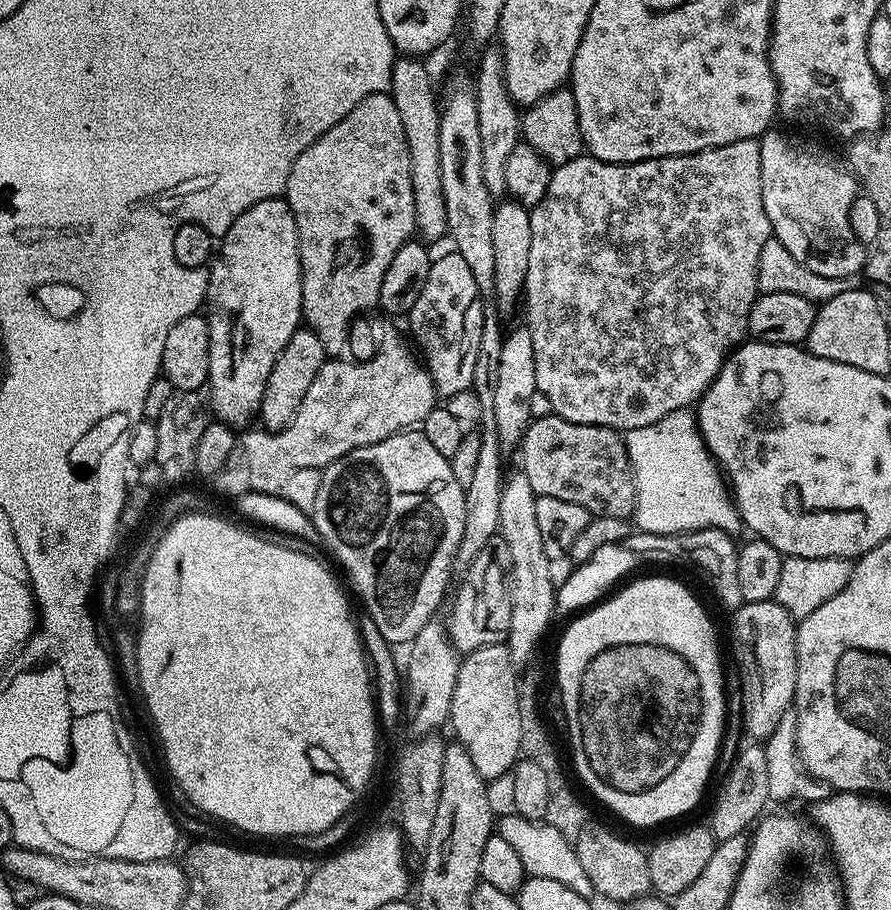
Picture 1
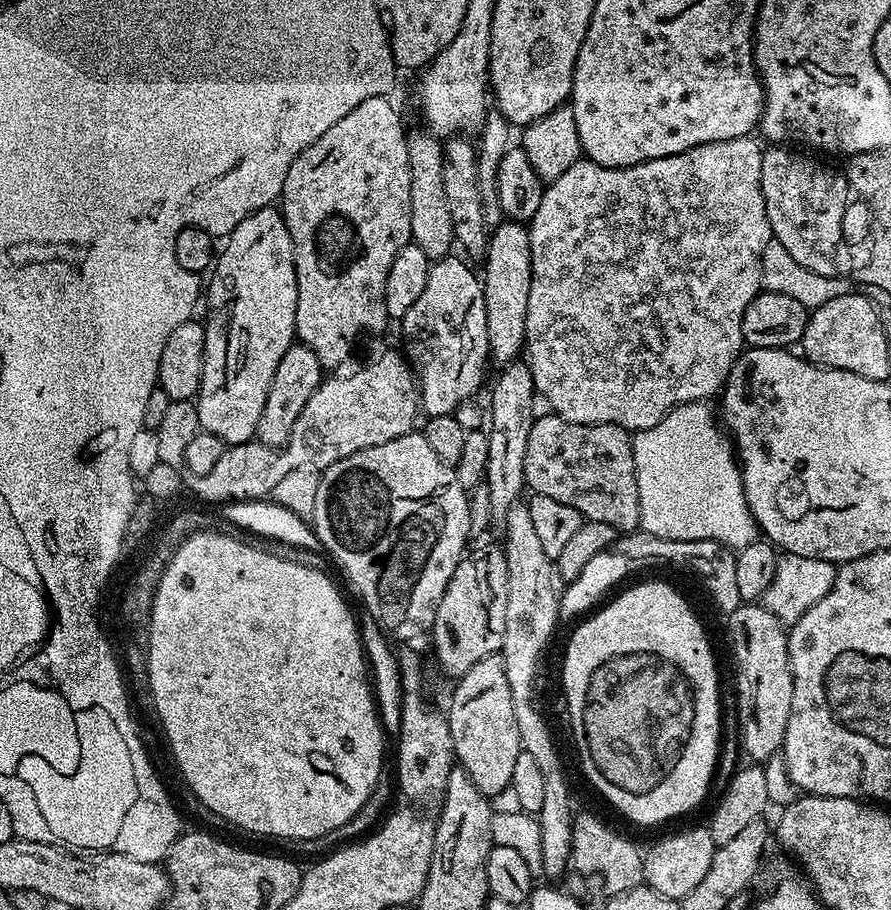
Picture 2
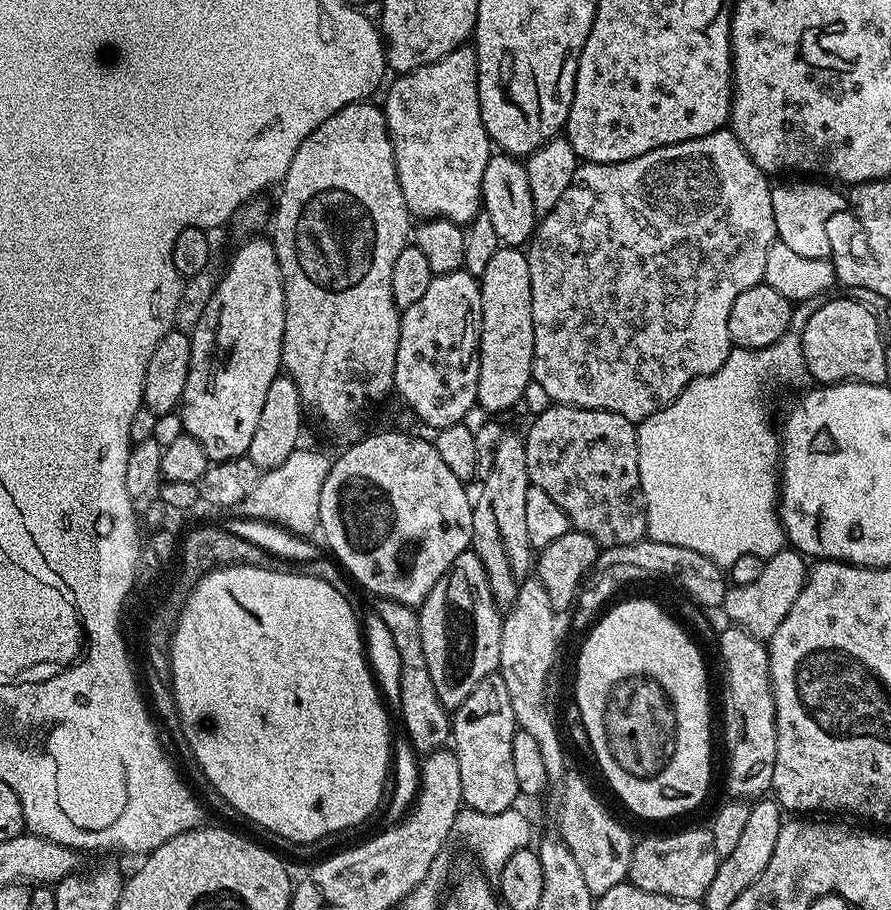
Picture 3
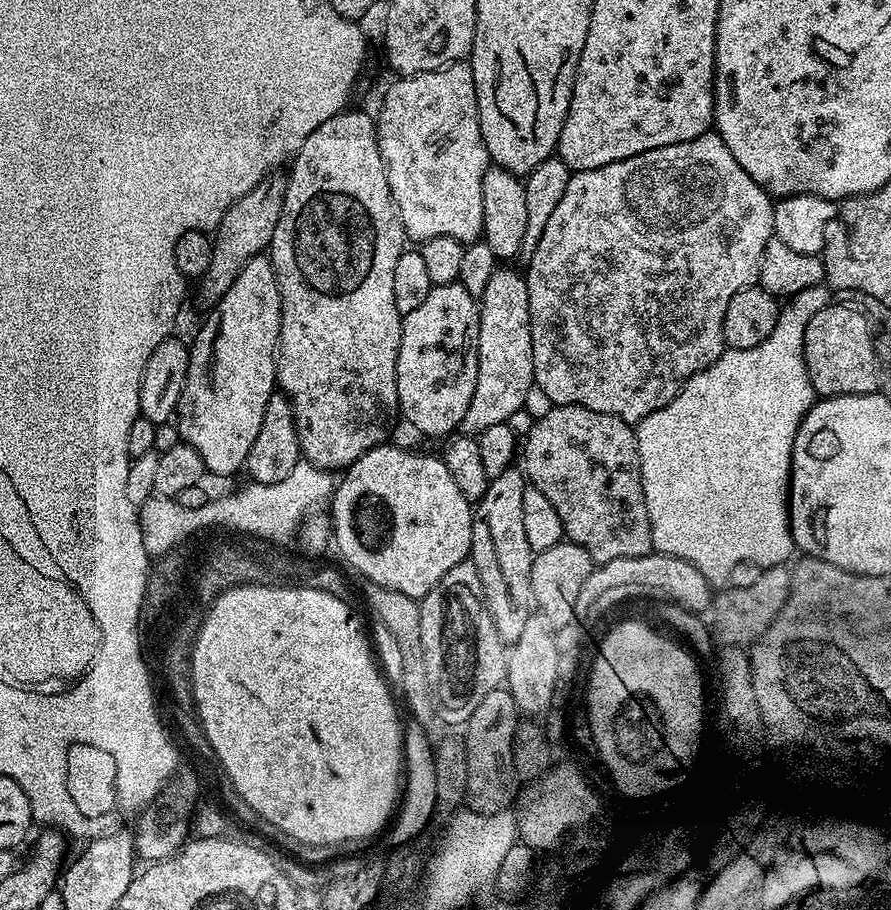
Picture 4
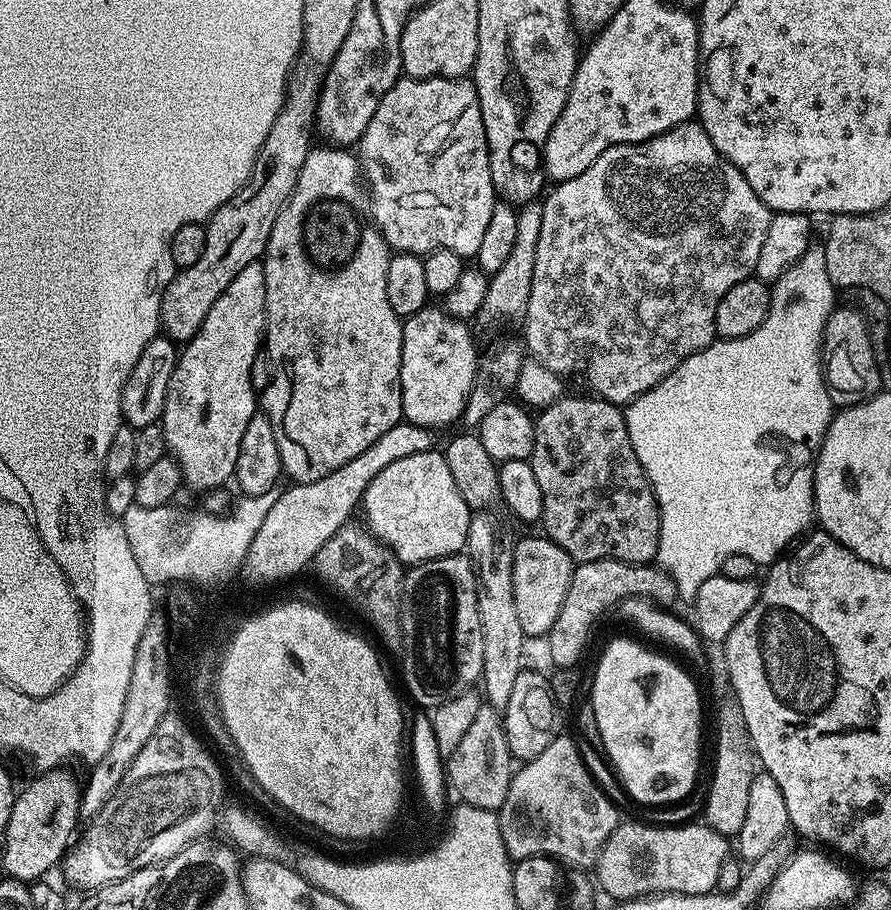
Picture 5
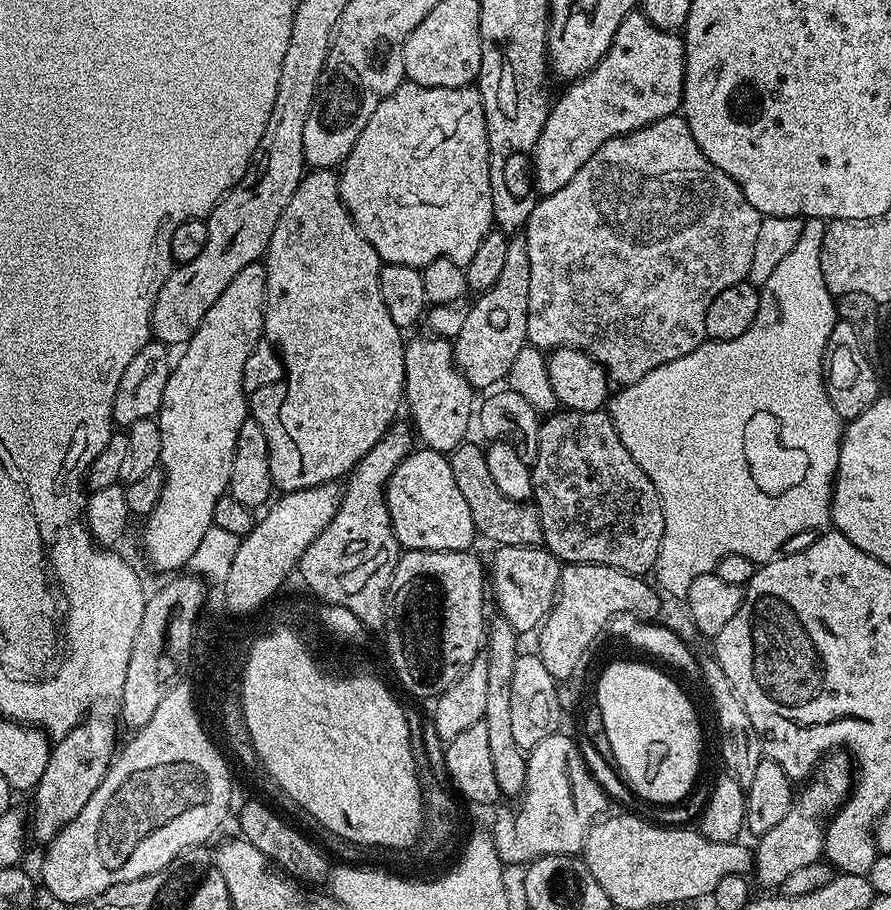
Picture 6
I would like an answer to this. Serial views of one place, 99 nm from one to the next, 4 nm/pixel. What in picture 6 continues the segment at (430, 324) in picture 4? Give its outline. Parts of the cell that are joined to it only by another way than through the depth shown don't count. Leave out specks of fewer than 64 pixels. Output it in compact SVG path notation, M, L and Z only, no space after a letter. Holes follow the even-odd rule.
M423 334L407 341L404 345L404 400L406 412L412 415L411 427L418 437L419 443L425 448L433 448L436 452L451 454L459 444L465 443L468 427L474 424L474 389L457 368L452 358L453 341L442 336Z

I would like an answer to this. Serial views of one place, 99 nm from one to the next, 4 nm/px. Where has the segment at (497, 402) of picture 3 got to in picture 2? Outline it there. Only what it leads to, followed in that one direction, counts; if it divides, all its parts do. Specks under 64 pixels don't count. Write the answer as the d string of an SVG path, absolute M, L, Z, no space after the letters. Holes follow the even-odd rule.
M501 222L500 225L491 229L490 239L486 244L486 251L483 253L484 272L482 271L482 283L484 286L484 301L486 302L486 334L488 335L488 355L491 363L499 366L507 366L517 359L516 355L524 352L524 335L526 334L526 302L530 302L530 278L532 277L532 259L530 258L530 238L527 227L520 222Z

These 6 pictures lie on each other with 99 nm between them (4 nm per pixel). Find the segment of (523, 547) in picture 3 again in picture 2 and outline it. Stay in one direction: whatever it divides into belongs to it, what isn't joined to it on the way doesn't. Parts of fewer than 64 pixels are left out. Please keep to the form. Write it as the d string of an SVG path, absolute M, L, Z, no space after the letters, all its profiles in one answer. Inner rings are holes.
M514 362L507 365L501 372L503 373L499 376L490 398L490 426L487 429L490 445L487 462L484 467L484 475L486 474L484 490L488 493L489 503L495 505L498 503L502 505L502 508L510 508L521 499L520 494L526 486L524 483L526 443L530 436L530 428L535 420L533 410L531 409L531 399L535 388L532 375L525 363Z

